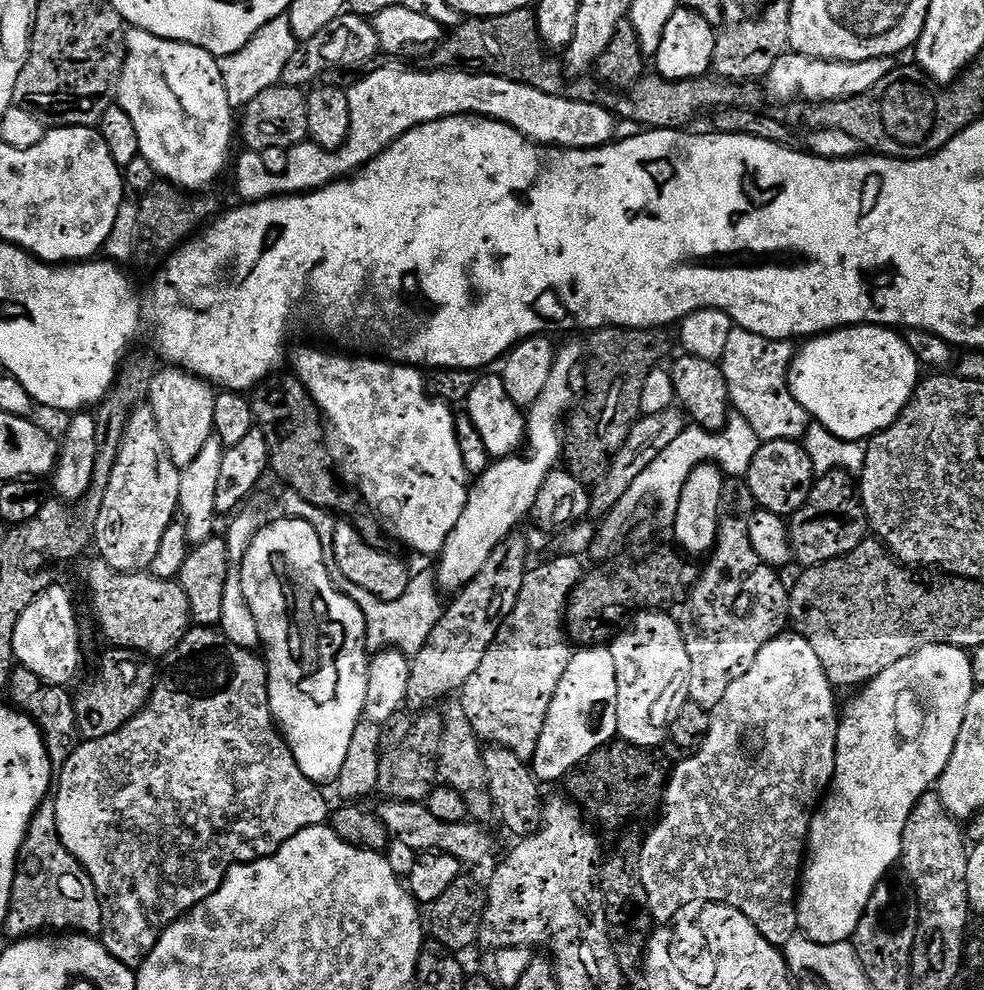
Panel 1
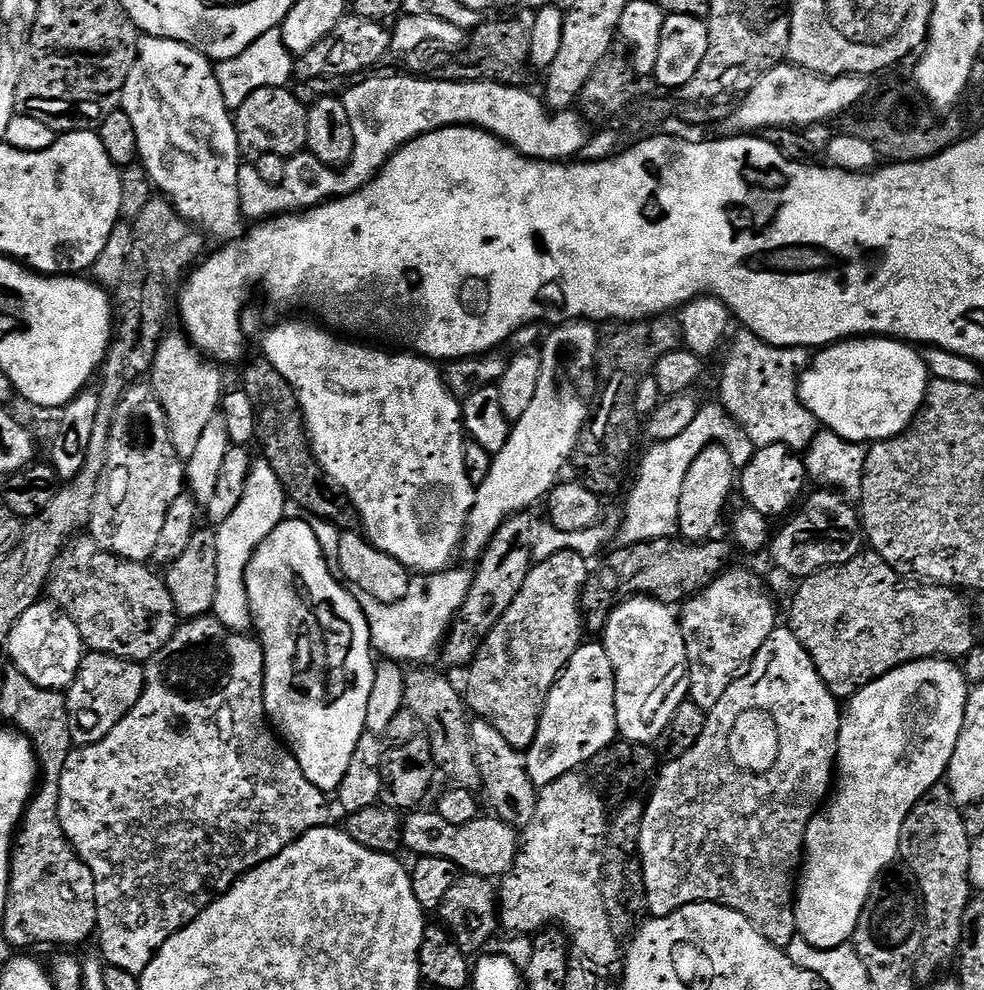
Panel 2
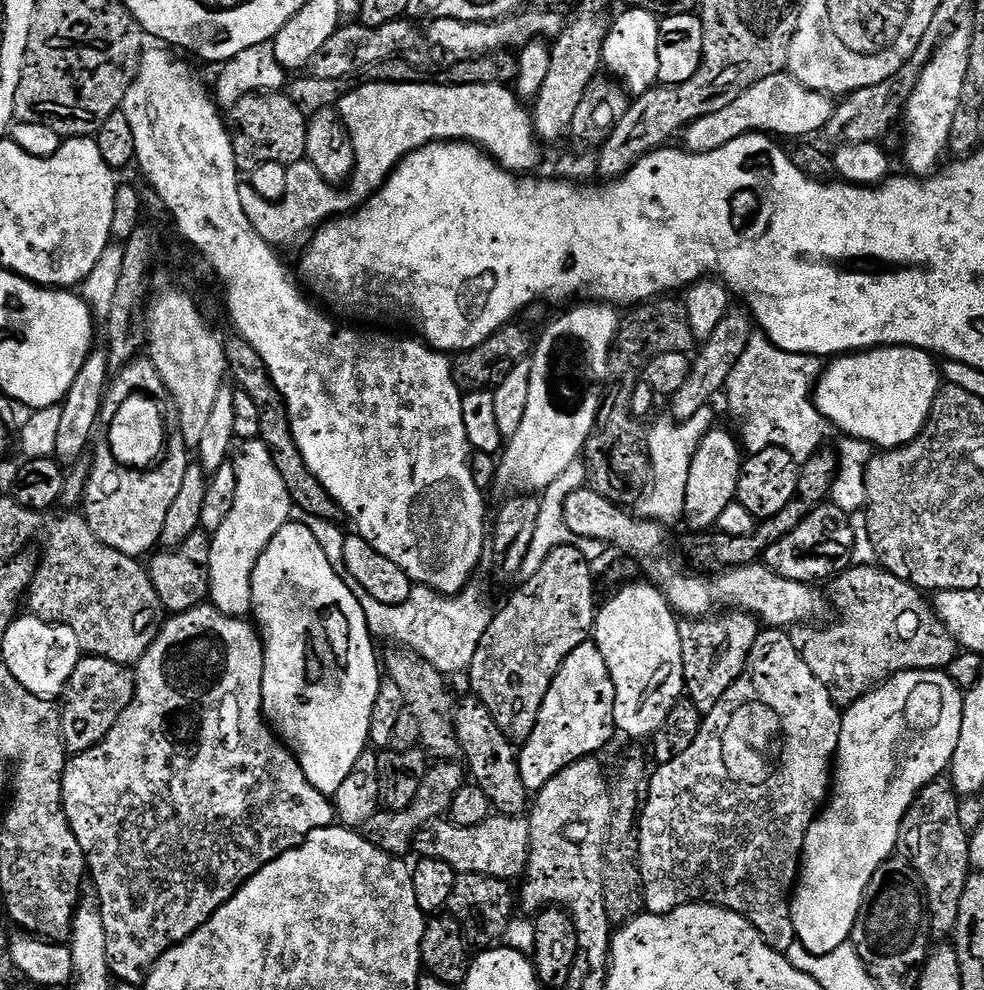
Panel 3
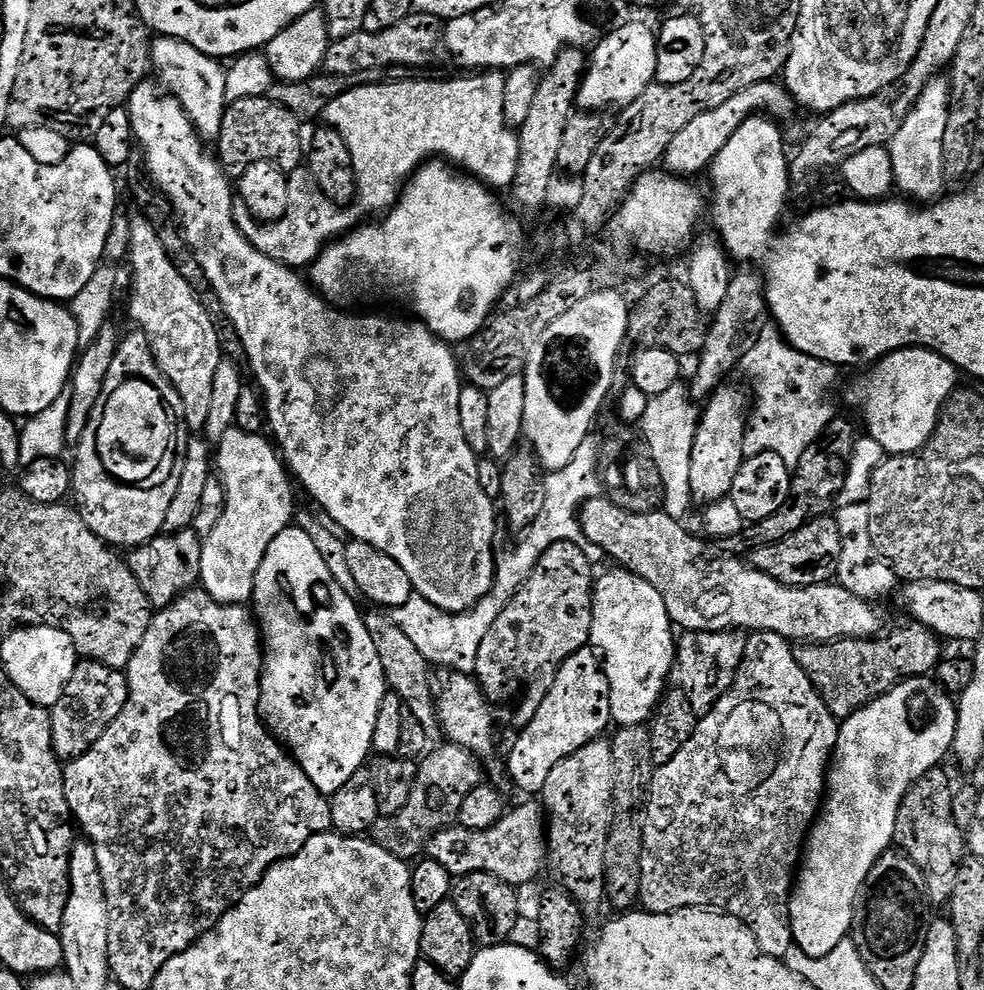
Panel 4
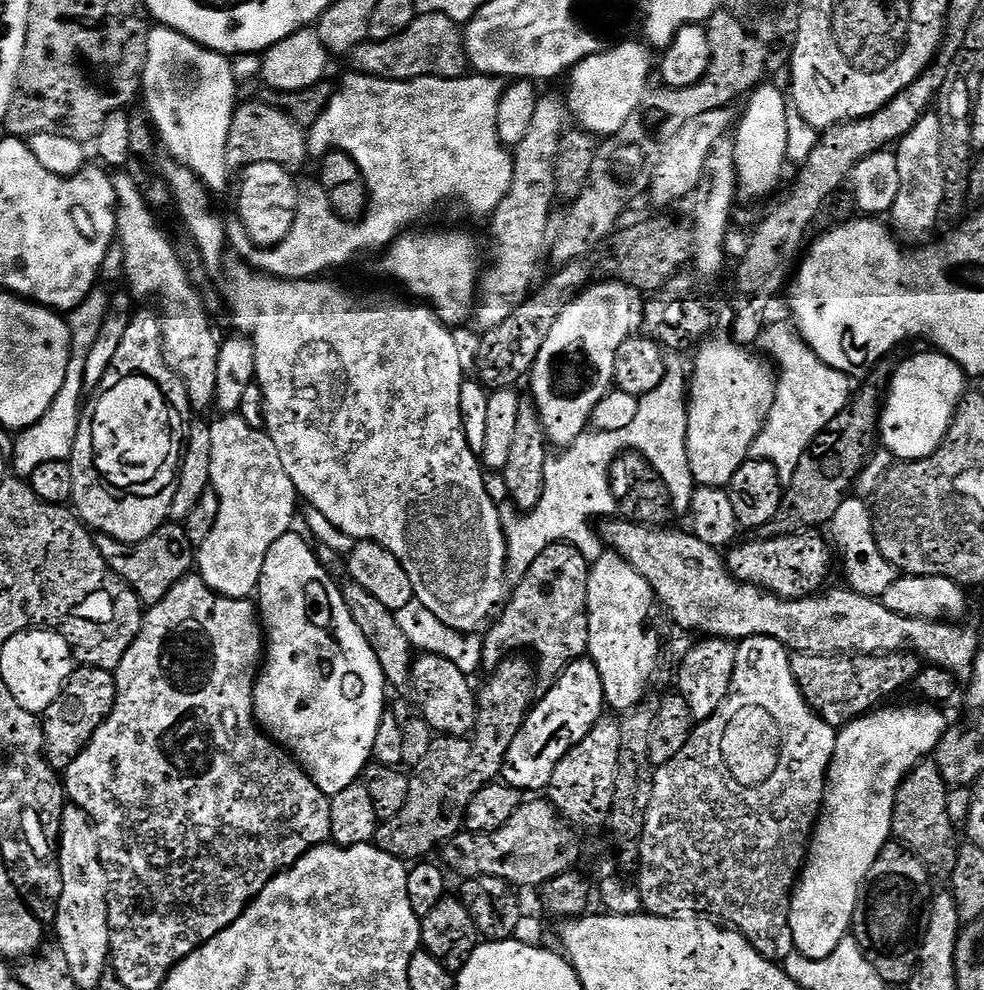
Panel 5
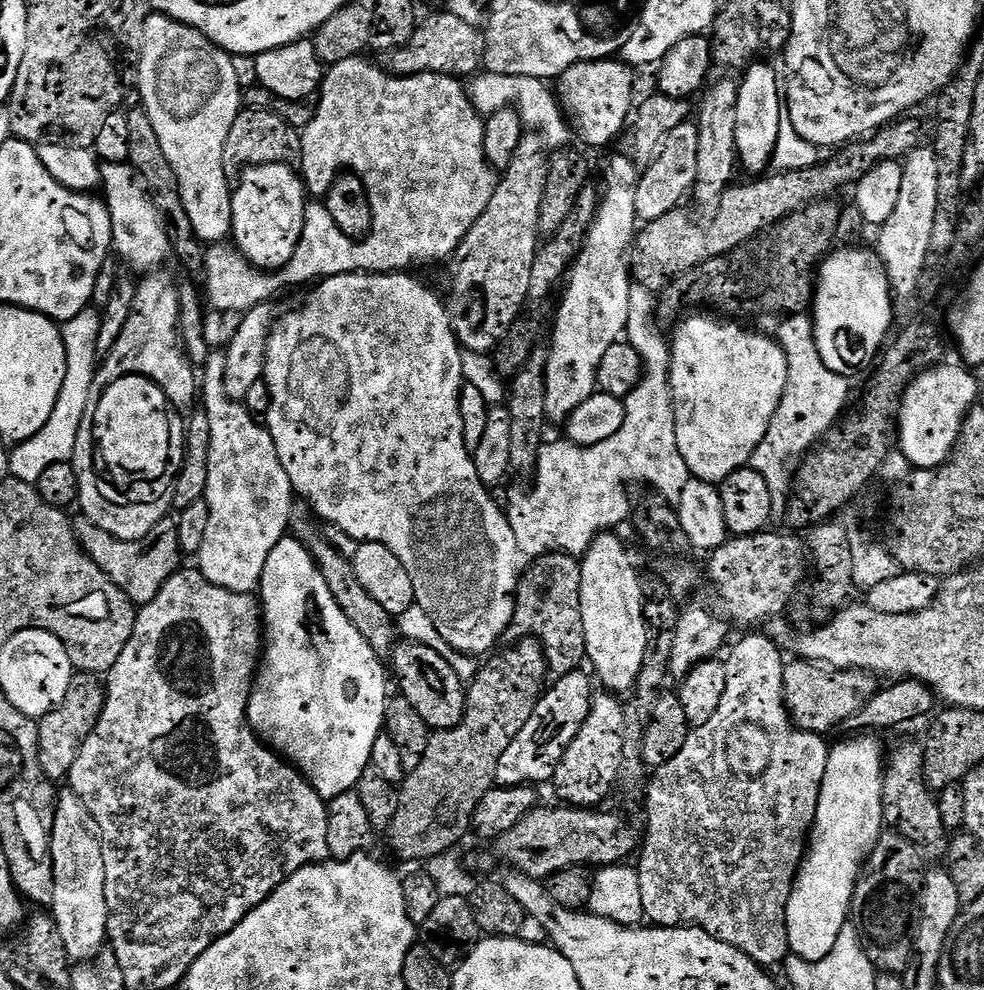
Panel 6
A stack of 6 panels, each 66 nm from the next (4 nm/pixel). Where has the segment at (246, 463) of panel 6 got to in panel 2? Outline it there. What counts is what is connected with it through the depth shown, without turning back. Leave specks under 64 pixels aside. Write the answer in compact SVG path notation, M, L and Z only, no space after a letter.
M263 458L257 459L246 478L242 502L234 509L234 514L230 514L230 518L215 529L218 538L218 591L214 596L211 615L231 632L247 633L253 627L250 598L246 594L246 570L258 546L262 546L262 542L266 542L268 535L285 519L285 501L278 474L270 470Z

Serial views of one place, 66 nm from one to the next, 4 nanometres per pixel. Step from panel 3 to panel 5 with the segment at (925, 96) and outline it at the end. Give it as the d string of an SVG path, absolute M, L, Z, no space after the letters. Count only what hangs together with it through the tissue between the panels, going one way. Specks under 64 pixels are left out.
M936 114L923 116L914 126L914 130L907 132L895 145L894 151L898 162L898 198L894 198L890 224L901 237L924 236L935 226L936 220L941 219L940 211L944 205L941 147L942 126L939 115Z

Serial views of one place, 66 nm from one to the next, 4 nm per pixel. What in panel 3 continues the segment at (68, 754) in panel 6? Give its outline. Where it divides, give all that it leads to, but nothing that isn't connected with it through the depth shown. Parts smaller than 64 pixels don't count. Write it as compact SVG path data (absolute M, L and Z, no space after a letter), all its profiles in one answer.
M81 655L78 666L62 693L62 734L69 753L85 752L101 744L110 734L114 722L122 718L122 710L130 706L136 693L136 673L129 665L110 662L110 658Z

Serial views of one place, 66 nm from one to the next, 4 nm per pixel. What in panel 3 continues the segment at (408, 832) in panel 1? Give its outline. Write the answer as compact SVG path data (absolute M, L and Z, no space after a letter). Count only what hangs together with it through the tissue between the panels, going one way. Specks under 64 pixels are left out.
M493 814L478 826L458 826L447 818L431 820L416 835L414 852L420 858L446 862L457 874L473 872L499 880L516 882L523 877L530 854L530 826L524 816Z

